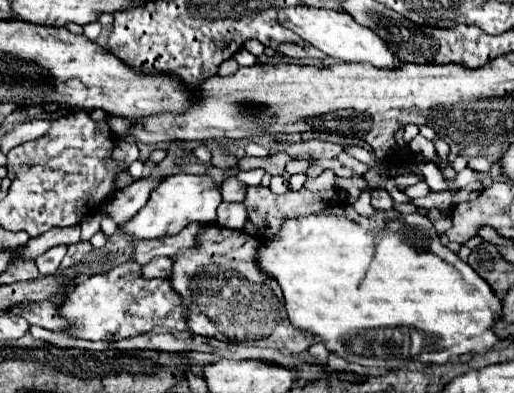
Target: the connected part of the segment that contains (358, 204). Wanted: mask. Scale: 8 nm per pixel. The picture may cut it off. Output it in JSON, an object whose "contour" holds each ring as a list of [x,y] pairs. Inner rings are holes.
{"contour":[[[362,192],[358,200],[353,204],[353,208],[362,216],[370,217],[377,209],[371,205],[371,193]]]}

